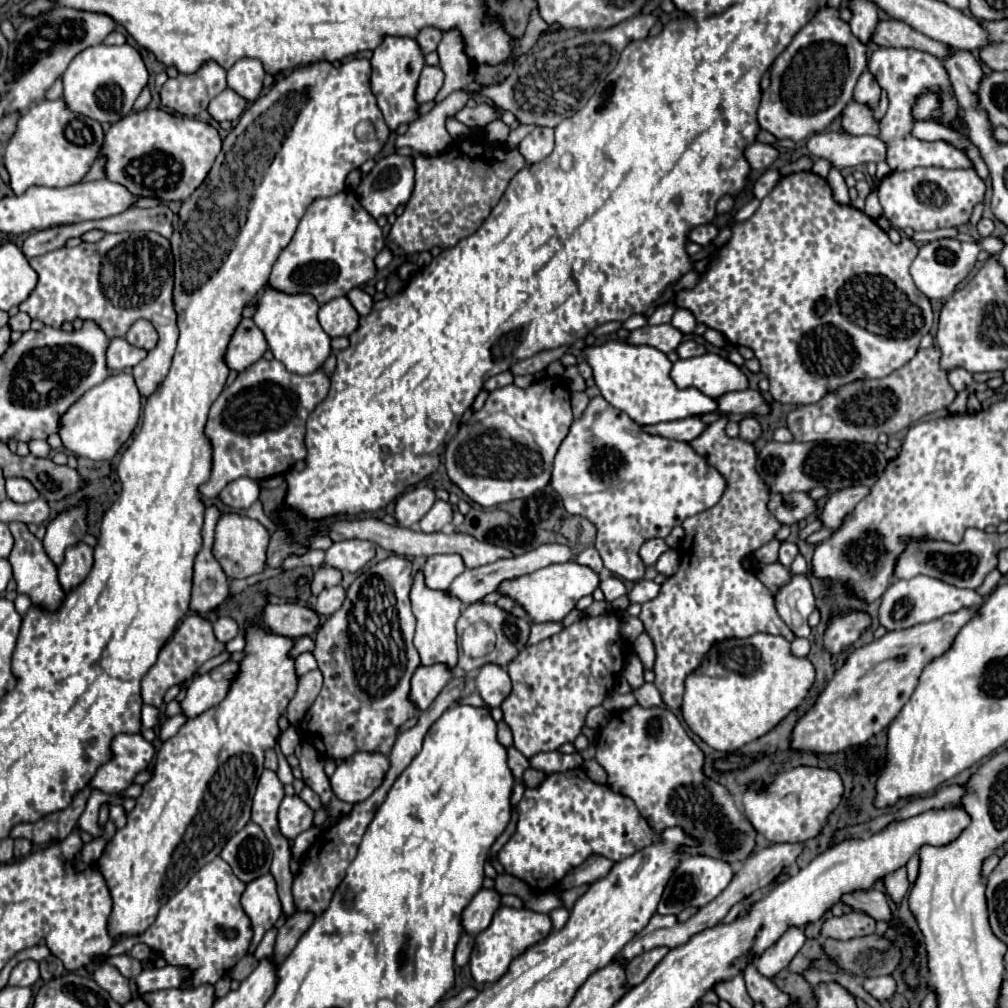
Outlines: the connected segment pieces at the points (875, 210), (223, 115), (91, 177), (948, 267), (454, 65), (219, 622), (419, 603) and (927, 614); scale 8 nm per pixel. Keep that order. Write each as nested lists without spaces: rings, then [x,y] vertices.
[[[874,184],[874,189],[872,193],[867,197],[865,202],[865,207],[863,210],[864,213],[866,213],[873,219],[878,219],[883,214],[883,209],[878,199],[877,190],[878,190],[878,185]]]
[[[224,89],[218,97],[212,99],[208,111],[216,121],[226,121],[226,119],[234,121],[244,113],[246,105],[248,105],[248,101],[244,97],[240,97],[236,91]]]
[[[96,159],[82,181],[96,181],[96,179],[102,179],[102,177],[104,177],[104,159]]]
[[[994,237],[994,243],[988,243],[988,241],[964,243],[964,241],[958,241],[958,239],[936,239],[936,241],[930,241],[924,247],[920,247],[920,253],[918,253],[918,257],[914,259],[914,263],[910,267],[910,275],[912,275],[914,283],[916,283],[916,287],[928,299],[946,299],[946,297],[950,297],[954,293],[956,285],[968,277],[968,273],[976,265],[976,257],[978,257],[978,253],[982,249],[998,255],[1004,249],[1004,243],[998,237]]]
[[[450,29],[442,35],[438,55],[440,55],[440,69],[446,73],[446,83],[442,91],[436,95],[436,103],[446,99],[452,91],[464,89],[474,81],[472,63],[464,51],[464,37],[460,35],[458,29]]]
[[[218,617],[214,623],[214,633],[216,633],[218,641],[228,643],[230,639],[234,639],[240,633],[240,627],[232,617]]]
[[[422,573],[414,577],[412,591],[410,591],[410,601],[412,601],[412,613],[416,617],[416,635],[414,635],[414,647],[420,653],[422,665],[436,665],[442,663],[450,671],[458,663],[458,645],[456,645],[456,619],[460,617],[462,603],[454,597],[450,597],[446,591],[432,591],[424,585]]]
[[[918,575],[908,581],[896,579],[882,597],[878,621],[886,631],[900,631],[900,629],[908,629],[908,627],[914,627],[920,623],[940,619],[940,617],[944,617],[948,613],[956,613],[964,607],[978,607],[982,601],[984,601],[984,597],[980,597],[972,589],[958,589],[954,585],[948,585],[940,579],[932,579],[926,575]]]

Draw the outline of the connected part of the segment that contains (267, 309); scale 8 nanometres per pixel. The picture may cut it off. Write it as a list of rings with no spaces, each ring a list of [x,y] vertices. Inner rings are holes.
[[[266,287],[264,293],[256,301],[254,311],[254,323],[264,333],[270,351],[274,357],[284,363],[284,367],[298,375],[314,373],[322,367],[326,357],[330,355],[330,337],[324,333],[324,329],[318,323],[318,301],[308,293],[284,293],[272,287]]]

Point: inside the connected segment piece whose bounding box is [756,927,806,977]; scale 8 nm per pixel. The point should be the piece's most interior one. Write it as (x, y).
(775, 958)

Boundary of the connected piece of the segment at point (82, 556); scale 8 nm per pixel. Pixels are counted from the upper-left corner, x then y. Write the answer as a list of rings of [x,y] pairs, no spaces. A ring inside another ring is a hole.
[[[78,541],[72,547],[68,547],[64,561],[58,567],[58,579],[62,589],[70,591],[76,585],[80,585],[90,573],[90,569],[92,569],[92,547],[88,547],[84,541]]]

